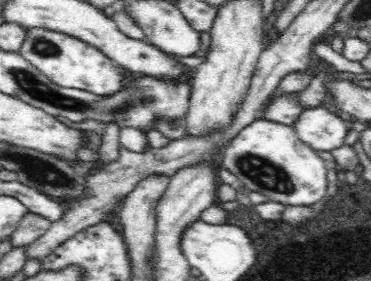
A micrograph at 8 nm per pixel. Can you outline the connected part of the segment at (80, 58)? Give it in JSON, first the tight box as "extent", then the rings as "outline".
{"extent":[20,27,126,97],"outline":[[[30,27],[26,28],[26,31],[20,54],[57,85],[87,91],[101,97],[122,91],[123,79],[126,78],[125,70],[104,57],[95,46],[69,34],[45,30],[42,27]]]}

